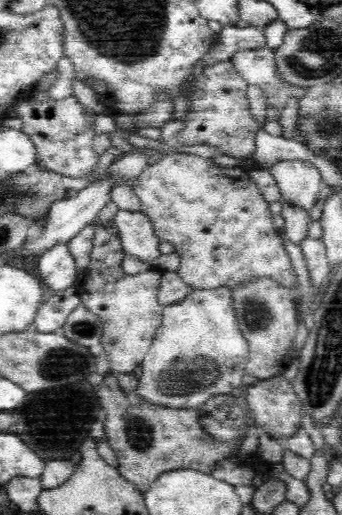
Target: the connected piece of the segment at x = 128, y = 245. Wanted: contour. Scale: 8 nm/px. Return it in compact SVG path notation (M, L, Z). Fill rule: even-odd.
M119 209L114 220L124 255L134 255L142 262L152 264L160 255L161 241L154 232L148 214Z

